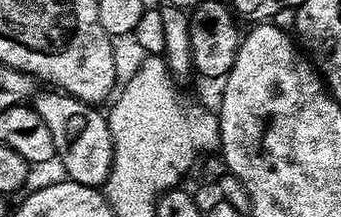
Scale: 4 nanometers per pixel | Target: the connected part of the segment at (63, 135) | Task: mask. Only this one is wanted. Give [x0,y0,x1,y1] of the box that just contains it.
[34,91,114,189]

